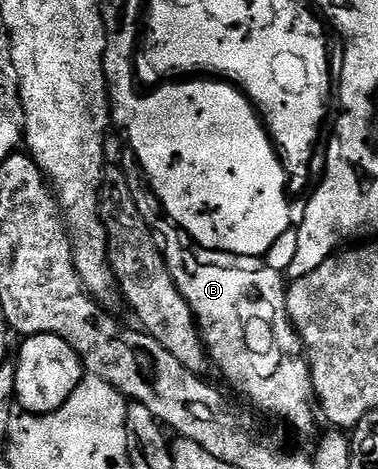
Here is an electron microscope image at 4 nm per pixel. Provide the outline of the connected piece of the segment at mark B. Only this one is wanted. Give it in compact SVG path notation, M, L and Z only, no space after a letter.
M174 245L164 253L166 266L184 299L190 304L198 330L202 332L202 341L208 346L208 357L218 364L226 381L238 393L243 393L252 404L282 421L287 421L294 429L306 433L314 425L316 417L316 399L314 387L310 379L310 363L304 356L302 340L298 338L297 329L290 332L290 343L286 349L286 357L290 357L290 369L282 375L274 377L256 375L254 359L250 355L250 345L242 337L236 303L248 303L256 299L260 293L276 291L276 299L280 299L280 307L286 307L286 290L288 281L281 272L267 267L261 269L229 269L226 265L205 265L198 257L193 257L186 249Z

